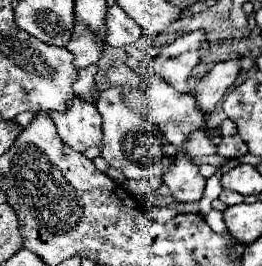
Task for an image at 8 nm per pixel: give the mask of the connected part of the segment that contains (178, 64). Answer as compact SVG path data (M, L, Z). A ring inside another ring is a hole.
M203 30L191 32L189 36L183 36L175 42L169 42L159 48L159 56L141 62L145 68L159 74L165 82L169 82L175 90L187 92L187 78L195 64L199 62L197 50L199 44L205 42L207 36Z

